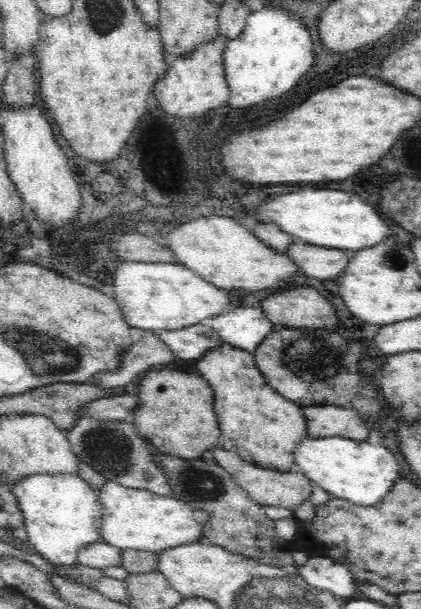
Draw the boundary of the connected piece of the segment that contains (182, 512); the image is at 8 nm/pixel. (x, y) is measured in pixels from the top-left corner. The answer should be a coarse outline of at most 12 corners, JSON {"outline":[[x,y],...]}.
{"outline":[[109,481],[100,540],[155,554],[202,541],[205,512]]}

